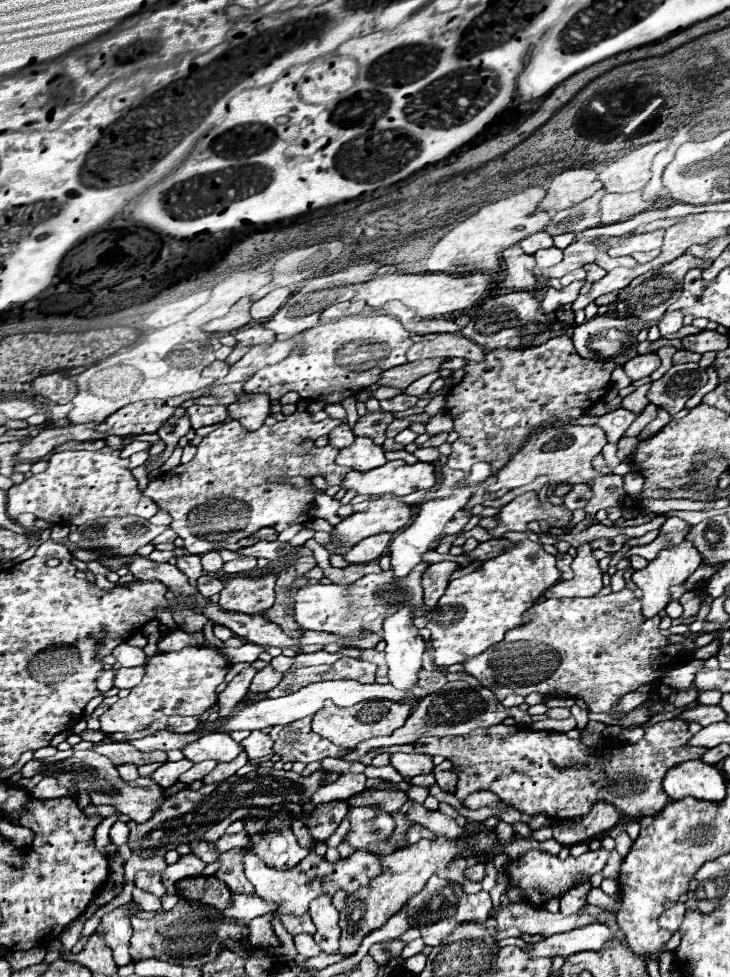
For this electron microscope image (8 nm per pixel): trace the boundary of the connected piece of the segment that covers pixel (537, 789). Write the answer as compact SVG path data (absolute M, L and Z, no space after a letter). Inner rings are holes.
M678 718L646 726L644 738L636 744L620 742L618 746L618 742L602 738L600 748L598 744L584 746L580 738L568 738L558 732L534 732L518 724L496 724L466 736L426 736L414 744L414 750L430 756L440 754L458 768L460 780L454 794L458 800L476 790L490 790L528 816L544 814L558 820L582 818L594 802L614 802L622 810L622 816L640 818L656 816L668 804L662 778L672 766L704 756L706 750L686 746L690 738L688 724ZM602 742L612 744L604 744L606 748L602 748Z

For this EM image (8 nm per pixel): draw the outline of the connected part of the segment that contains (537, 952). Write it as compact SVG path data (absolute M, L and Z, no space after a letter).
M594 922L590 926L582 926L572 932L554 934L550 938L540 940L538 944L530 944L528 954L530 954L530 958L542 958L542 956L566 958L570 954L584 952L584 950L600 950L604 946L604 942L608 942L612 938L614 938L614 934L610 932L610 928L606 924Z

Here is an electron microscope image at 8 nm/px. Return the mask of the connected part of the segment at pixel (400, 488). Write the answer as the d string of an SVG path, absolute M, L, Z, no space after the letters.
M394 460L368 472L358 470L350 472L344 478L342 488L370 496L384 496L388 492L396 496L406 496L416 490L430 490L434 484L436 484L434 464L428 462L406 464L404 460Z

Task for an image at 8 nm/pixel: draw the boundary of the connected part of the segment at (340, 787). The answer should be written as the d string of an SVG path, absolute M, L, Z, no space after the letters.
M340 774L340 778L332 784L320 786L320 790L316 790L310 798L310 802L318 804L326 804L326 802L334 802L334 800L348 800L350 796L360 794L366 788L366 776L364 774Z

